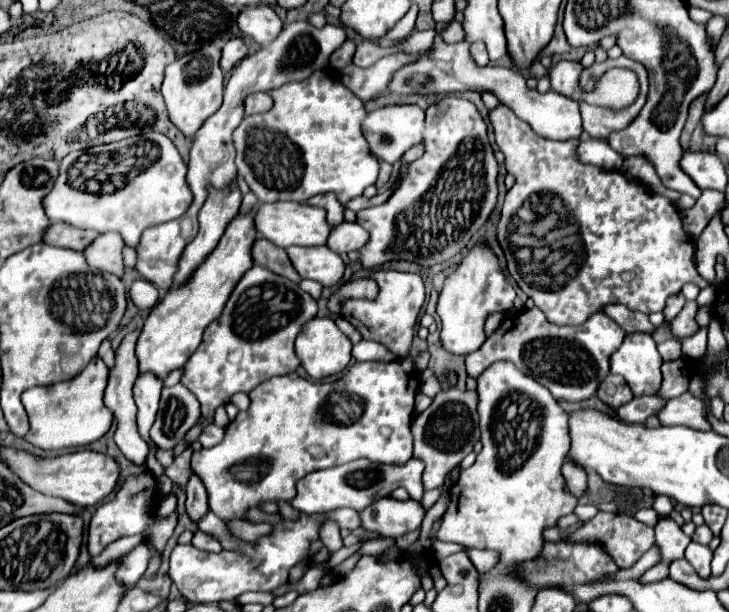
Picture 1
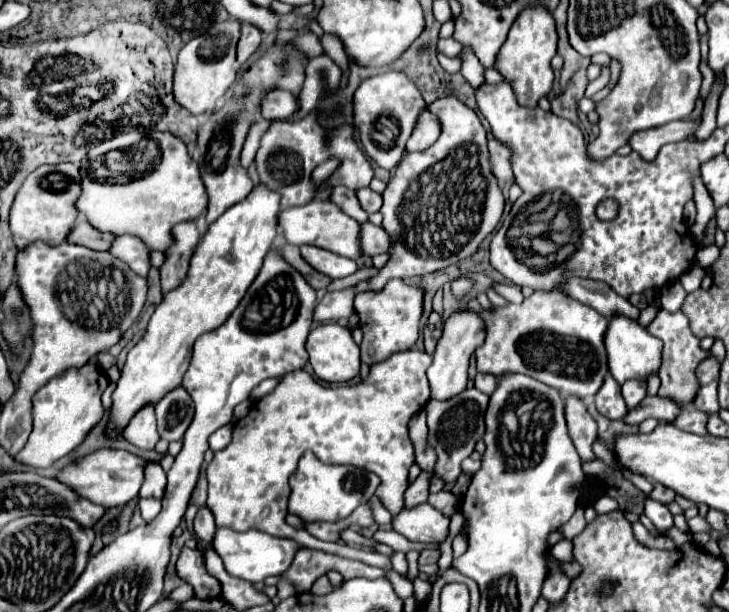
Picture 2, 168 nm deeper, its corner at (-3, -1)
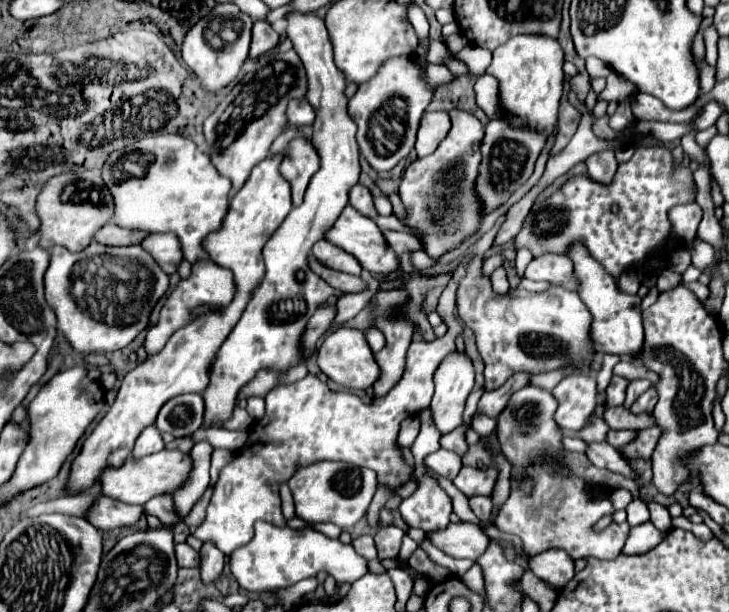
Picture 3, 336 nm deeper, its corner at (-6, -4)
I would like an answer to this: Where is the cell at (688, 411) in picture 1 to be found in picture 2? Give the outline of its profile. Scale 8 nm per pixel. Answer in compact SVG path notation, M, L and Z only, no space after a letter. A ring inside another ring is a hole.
M647 396L645 400L639 402L639 406L629 408L627 410L627 420L623 420L629 426L637 426L647 418L655 418L655 420L675 420L675 416L679 414L679 406L669 400L669 398L661 398L661 396Z

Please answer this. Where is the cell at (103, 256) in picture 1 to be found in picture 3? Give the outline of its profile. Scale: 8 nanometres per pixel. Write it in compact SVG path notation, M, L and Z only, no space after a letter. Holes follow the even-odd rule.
M150 233L150 235L146 235L146 239L140 241L140 247L154 257L154 261L160 265L162 271L166 271L168 275L176 273L178 263L182 259L182 251L178 247L176 235Z

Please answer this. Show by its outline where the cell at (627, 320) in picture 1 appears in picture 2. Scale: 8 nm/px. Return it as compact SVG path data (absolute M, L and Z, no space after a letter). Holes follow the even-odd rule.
M567 278L565 282L565 290L569 292L571 298L579 300L585 306L591 306L595 310L599 310L603 316L611 316L615 312L625 314L633 320L637 320L639 316L639 308L635 308L633 304L629 304L627 298L619 296L617 292L613 292L607 284L597 282L597 280L585 280L585 278Z

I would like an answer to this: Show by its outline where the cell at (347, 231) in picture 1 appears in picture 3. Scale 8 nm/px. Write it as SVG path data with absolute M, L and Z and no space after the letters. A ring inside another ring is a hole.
M384 231L384 239L394 249L396 255L400 255L404 251L416 251L416 249L420 249L420 243L418 243L416 235L406 233L406 231Z

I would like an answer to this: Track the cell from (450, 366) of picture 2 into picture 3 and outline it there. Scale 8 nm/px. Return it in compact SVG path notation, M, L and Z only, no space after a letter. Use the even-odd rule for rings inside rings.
M452 351L434 373L434 397L430 403L440 433L450 433L462 423L466 399L474 387L474 367L466 353Z

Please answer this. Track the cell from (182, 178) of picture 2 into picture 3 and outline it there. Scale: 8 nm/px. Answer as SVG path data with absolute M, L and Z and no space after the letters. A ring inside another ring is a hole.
M162 133L162 135L144 137L138 141L138 151L148 151L156 157L144 177L130 177L124 181L114 181L112 171L110 171L112 165L104 165L104 169L102 169L102 179L114 197L112 223L118 227L124 227L124 229L146 231L146 233L174 233L180 241L180 249L182 249L186 261L196 263L198 259L208 259L206 251L202 251L202 239L222 225L222 219L228 211L228 191L232 187L230 181L220 177L214 171L210 157L206 153L202 153L194 145L194 141L190 141L188 137L182 137L182 135Z

